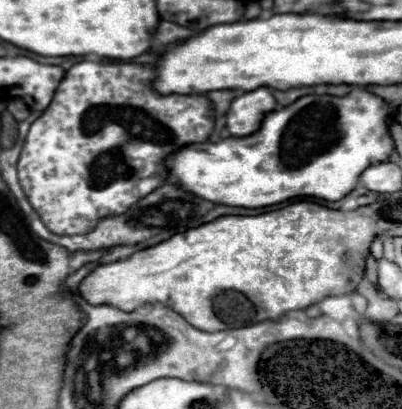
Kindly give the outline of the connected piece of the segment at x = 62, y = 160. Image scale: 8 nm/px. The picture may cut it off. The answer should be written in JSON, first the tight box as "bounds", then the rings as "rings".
{"bounds":[19,61,213,235],"rings":[[[81,61],[77,65],[73,65],[63,81],[59,83],[55,97],[53,97],[53,105],[49,105],[43,115],[31,125],[23,151],[21,151],[21,159],[19,159],[19,181],[21,187],[25,191],[25,195],[29,197],[33,209],[39,213],[41,221],[47,225],[49,231],[57,233],[57,235],[77,235],[77,233],[87,233],[89,229],[95,227],[95,221],[99,221],[99,217],[109,217],[115,213],[125,213],[135,201],[139,201],[139,197],[145,197],[147,193],[151,193],[151,189],[157,189],[161,185],[161,181],[165,179],[165,157],[169,153],[173,153],[175,149],[181,149],[185,145],[193,145],[193,143],[203,143],[207,141],[211,129],[213,129],[213,109],[211,109],[211,101],[207,101],[205,95],[159,95],[151,89],[151,81],[155,77],[155,71],[151,65],[137,65],[137,63],[111,63],[111,61]]]}

